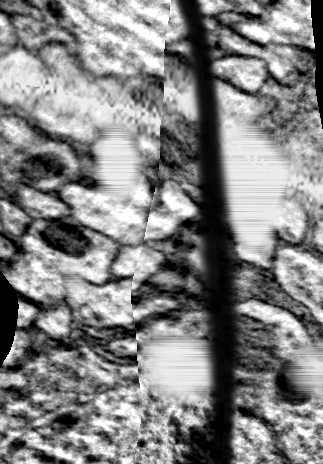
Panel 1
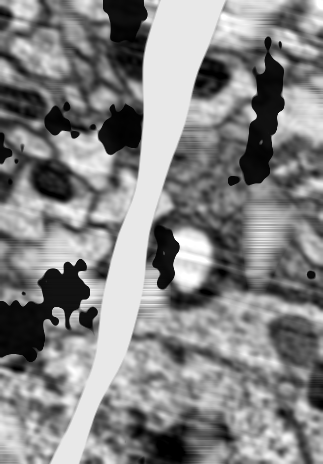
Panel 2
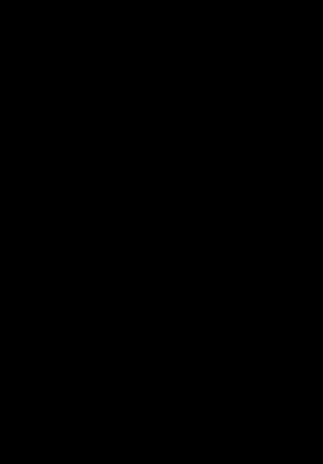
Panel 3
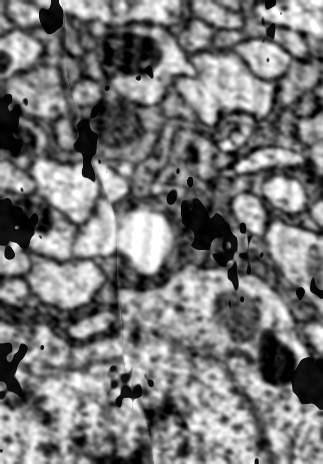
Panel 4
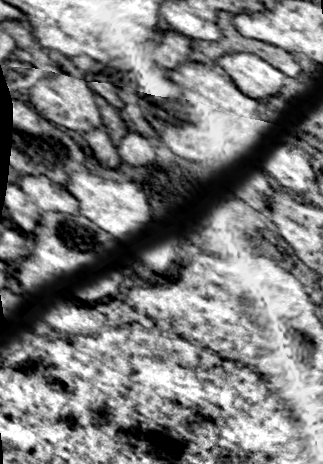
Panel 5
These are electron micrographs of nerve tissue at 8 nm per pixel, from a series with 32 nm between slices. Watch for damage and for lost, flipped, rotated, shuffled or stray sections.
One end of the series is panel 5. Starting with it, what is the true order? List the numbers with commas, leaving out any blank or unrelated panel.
5, 4, 2, 1

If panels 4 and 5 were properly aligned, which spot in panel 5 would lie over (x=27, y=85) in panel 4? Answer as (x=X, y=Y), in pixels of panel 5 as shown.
(x=54, y=94)

